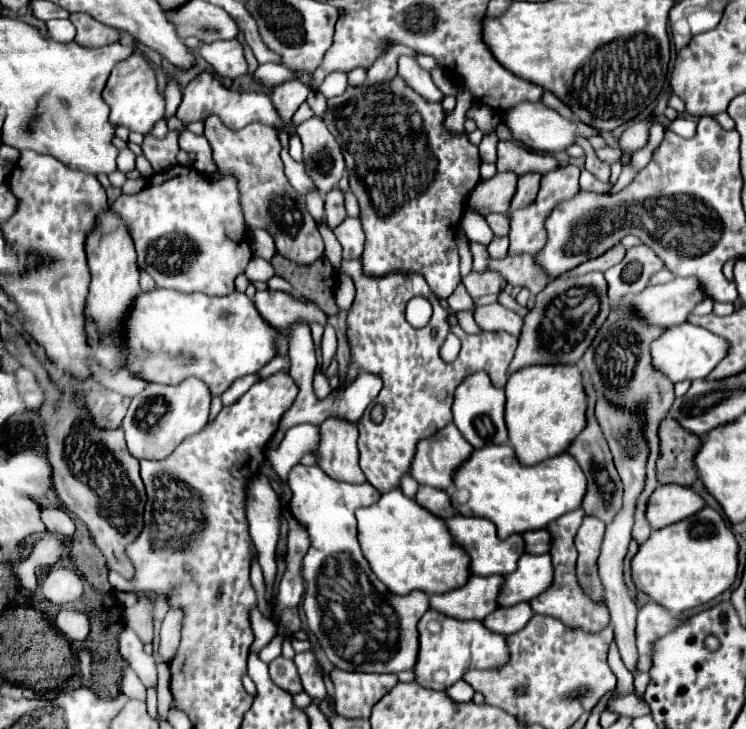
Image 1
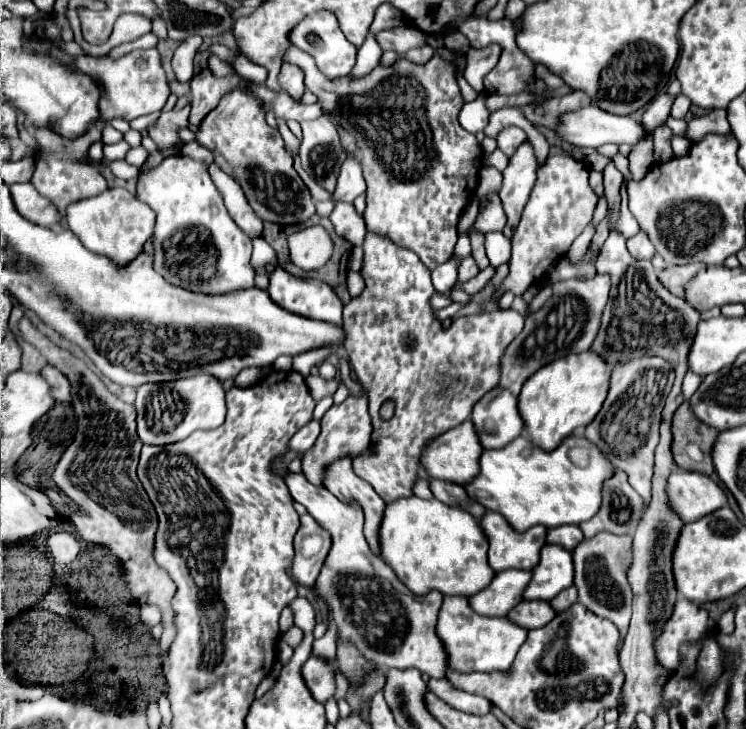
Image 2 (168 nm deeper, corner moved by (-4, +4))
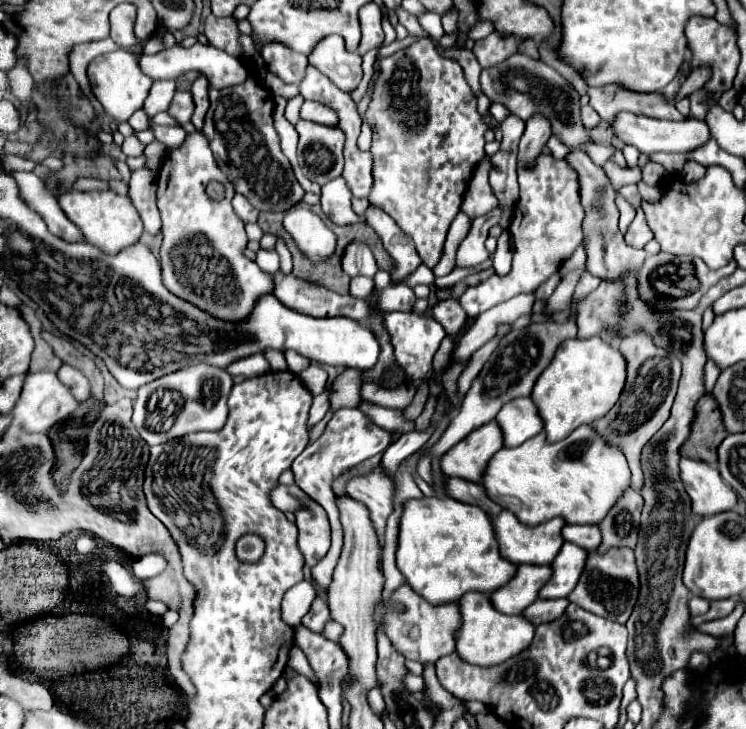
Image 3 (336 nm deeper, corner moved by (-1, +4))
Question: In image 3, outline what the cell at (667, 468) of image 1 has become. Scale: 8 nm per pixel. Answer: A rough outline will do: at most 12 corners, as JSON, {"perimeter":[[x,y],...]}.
{"perimeter":[[710,395],[696,403],[680,455],[716,465],[728,431]]}

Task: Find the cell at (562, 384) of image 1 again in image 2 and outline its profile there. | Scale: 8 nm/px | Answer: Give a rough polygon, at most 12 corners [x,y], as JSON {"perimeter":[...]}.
{"perimeter":[[565,355],[525,381],[531,441],[553,451],[595,419],[609,367]]}

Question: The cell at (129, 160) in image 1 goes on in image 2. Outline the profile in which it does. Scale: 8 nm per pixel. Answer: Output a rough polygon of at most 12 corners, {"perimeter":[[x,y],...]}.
{"perimeter":[[125,141],[105,145],[105,159],[125,159],[129,145]]}

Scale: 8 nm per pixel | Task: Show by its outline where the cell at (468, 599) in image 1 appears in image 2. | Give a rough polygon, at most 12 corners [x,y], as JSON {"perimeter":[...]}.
{"perimeter":[[501,571],[469,597],[479,615],[507,615],[521,603],[531,571]]}

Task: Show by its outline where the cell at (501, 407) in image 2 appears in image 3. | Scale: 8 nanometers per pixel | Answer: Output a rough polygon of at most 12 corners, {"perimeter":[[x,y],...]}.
{"perimeter":[[530,397],[498,411],[504,447],[518,447],[542,431]]}

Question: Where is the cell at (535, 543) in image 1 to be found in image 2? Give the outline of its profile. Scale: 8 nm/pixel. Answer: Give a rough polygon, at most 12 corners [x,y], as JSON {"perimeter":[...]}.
{"perimeter":[[577,525],[549,529],[547,543],[573,551],[585,537]]}

